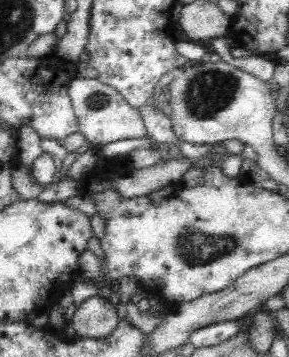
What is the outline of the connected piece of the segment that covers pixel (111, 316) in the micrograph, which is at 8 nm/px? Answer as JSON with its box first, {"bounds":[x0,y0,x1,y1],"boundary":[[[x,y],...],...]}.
{"bounds":[71,294,118,338],"boundary":[[[98,294],[76,308],[71,322],[78,338],[105,338],[118,324],[117,307],[107,297]]]}

